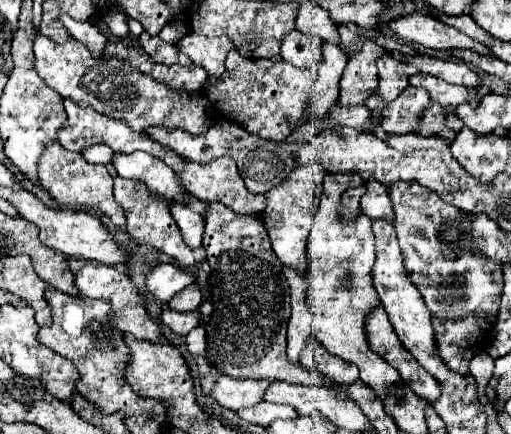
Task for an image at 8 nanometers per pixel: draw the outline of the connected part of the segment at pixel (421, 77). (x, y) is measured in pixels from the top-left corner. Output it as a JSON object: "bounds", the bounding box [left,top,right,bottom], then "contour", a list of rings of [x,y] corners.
{"bounds":[409,74,479,106],"contour":[[[413,74],[409,76],[409,84],[411,86],[421,86],[429,92],[431,100],[439,102],[441,106],[459,106],[459,104],[471,104],[471,106],[477,106],[479,98],[477,98],[477,92],[473,88],[467,88],[467,86],[455,86],[455,84],[449,84],[445,80],[439,80],[439,78],[433,78],[433,76],[427,76],[427,74]]]}

